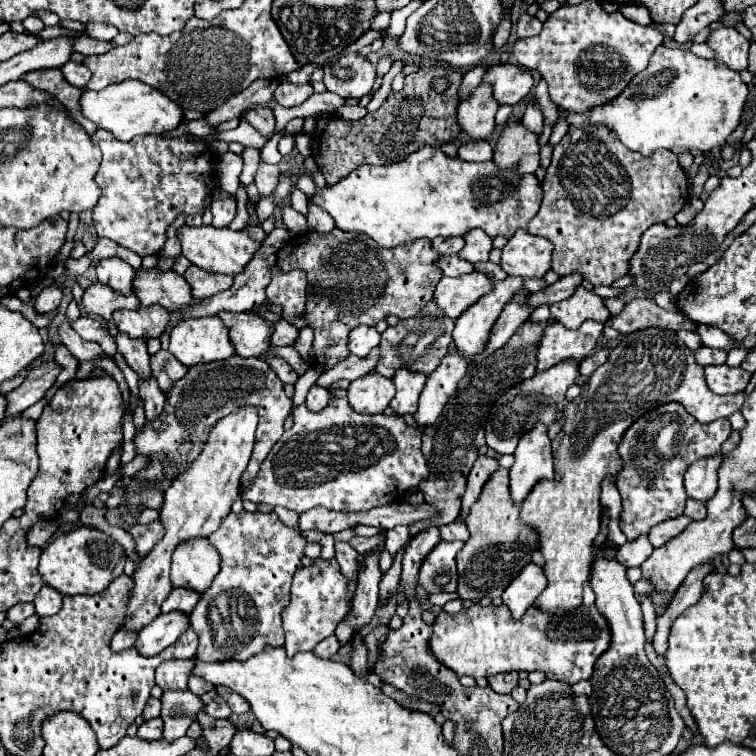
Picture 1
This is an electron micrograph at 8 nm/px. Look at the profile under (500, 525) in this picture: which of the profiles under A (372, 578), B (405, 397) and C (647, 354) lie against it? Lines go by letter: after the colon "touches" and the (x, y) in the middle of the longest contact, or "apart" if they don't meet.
A: apart
B: apart
C: touches (530, 525)

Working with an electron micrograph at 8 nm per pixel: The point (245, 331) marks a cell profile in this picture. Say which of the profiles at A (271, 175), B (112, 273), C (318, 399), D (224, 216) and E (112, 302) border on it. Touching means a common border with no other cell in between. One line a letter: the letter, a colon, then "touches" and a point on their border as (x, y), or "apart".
A: apart
B: apart
C: apart
D: apart
E: apart

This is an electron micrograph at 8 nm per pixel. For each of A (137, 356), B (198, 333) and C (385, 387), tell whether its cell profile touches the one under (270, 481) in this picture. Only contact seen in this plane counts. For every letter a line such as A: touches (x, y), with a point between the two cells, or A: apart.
A: apart
B: apart
C: touches (361, 412)

